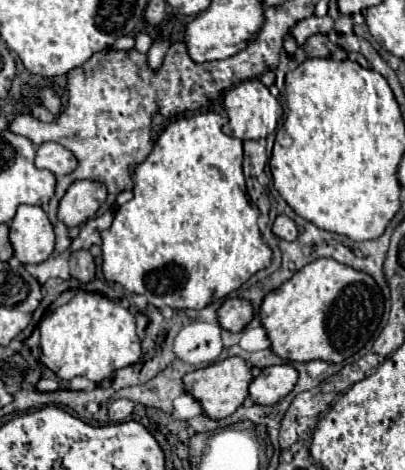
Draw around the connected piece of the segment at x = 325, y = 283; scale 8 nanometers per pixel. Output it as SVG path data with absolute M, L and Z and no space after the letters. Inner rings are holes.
M331 258L315 260L307 264L303 270L295 272L291 280L287 280L277 290L269 292L259 308L261 326L265 328L267 338L271 342L271 352L291 362L309 362L309 360L325 360L331 364L345 362L375 336L381 316L383 316L383 294L375 284L375 280L369 274L351 270L351 266L339 266L339 262Z

